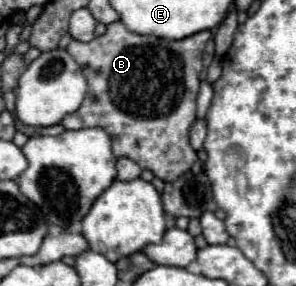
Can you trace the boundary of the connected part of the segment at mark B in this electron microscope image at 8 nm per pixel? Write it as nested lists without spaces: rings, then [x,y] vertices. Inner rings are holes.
[[[115,21],[107,27],[105,35],[95,37],[89,43],[71,41],[67,51],[71,57],[81,65],[83,75],[87,77],[87,97],[81,107],[67,115],[61,125],[65,129],[83,129],[83,127],[99,127],[109,133],[113,143],[115,157],[133,159],[141,169],[149,169],[155,177],[163,179],[165,183],[175,181],[183,173],[191,171],[193,163],[197,161],[197,151],[189,143],[189,131],[195,123],[195,99],[199,93],[199,73],[203,69],[203,49],[205,43],[211,39],[209,31],[195,33],[181,41],[167,41],[147,35],[137,35],[125,29],[121,21]]]

